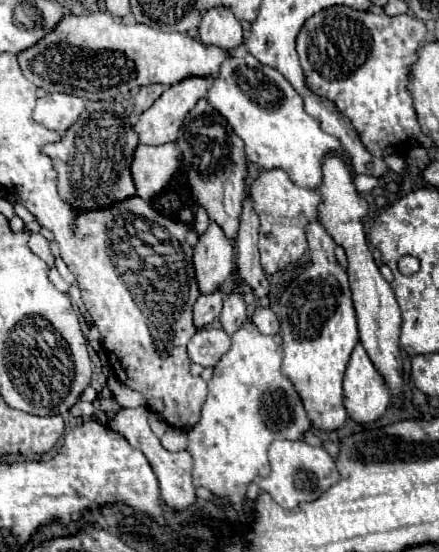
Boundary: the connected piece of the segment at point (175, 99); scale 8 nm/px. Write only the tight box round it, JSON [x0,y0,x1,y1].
[133,77,211,145]

